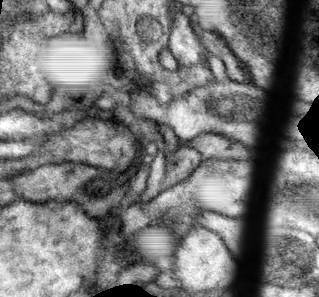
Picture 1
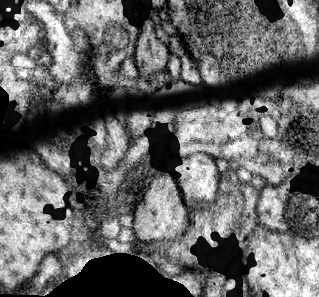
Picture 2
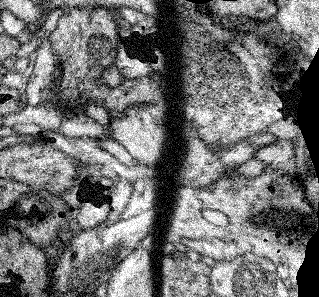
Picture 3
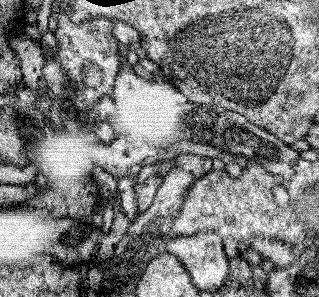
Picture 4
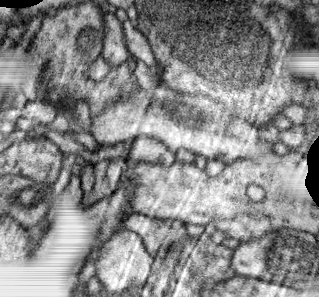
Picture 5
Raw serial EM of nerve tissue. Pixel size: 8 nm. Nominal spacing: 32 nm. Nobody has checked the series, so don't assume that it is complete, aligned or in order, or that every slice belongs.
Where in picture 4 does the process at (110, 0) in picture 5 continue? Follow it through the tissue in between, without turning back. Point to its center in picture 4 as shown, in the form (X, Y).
(124, 35)

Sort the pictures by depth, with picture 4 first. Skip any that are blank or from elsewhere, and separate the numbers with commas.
4, 2, 1, 3, 5

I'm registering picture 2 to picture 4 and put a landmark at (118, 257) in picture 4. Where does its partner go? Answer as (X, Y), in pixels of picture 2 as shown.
(122, 176)

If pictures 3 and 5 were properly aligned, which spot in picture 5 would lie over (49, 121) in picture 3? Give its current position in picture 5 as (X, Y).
(46, 114)

